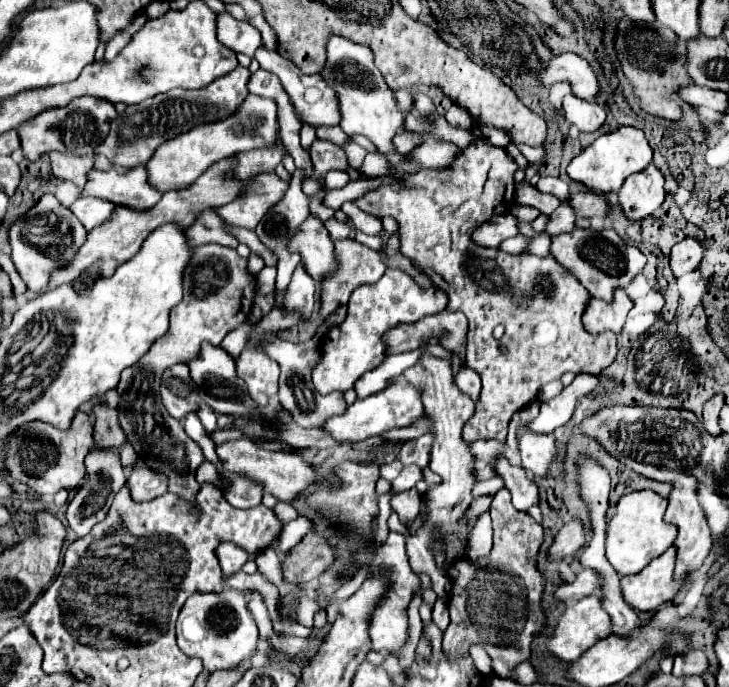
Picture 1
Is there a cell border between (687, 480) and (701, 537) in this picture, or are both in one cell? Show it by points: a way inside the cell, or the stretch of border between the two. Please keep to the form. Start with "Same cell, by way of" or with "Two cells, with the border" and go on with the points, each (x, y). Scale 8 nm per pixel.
Same cell, by way of (695, 525), (700, 537)

